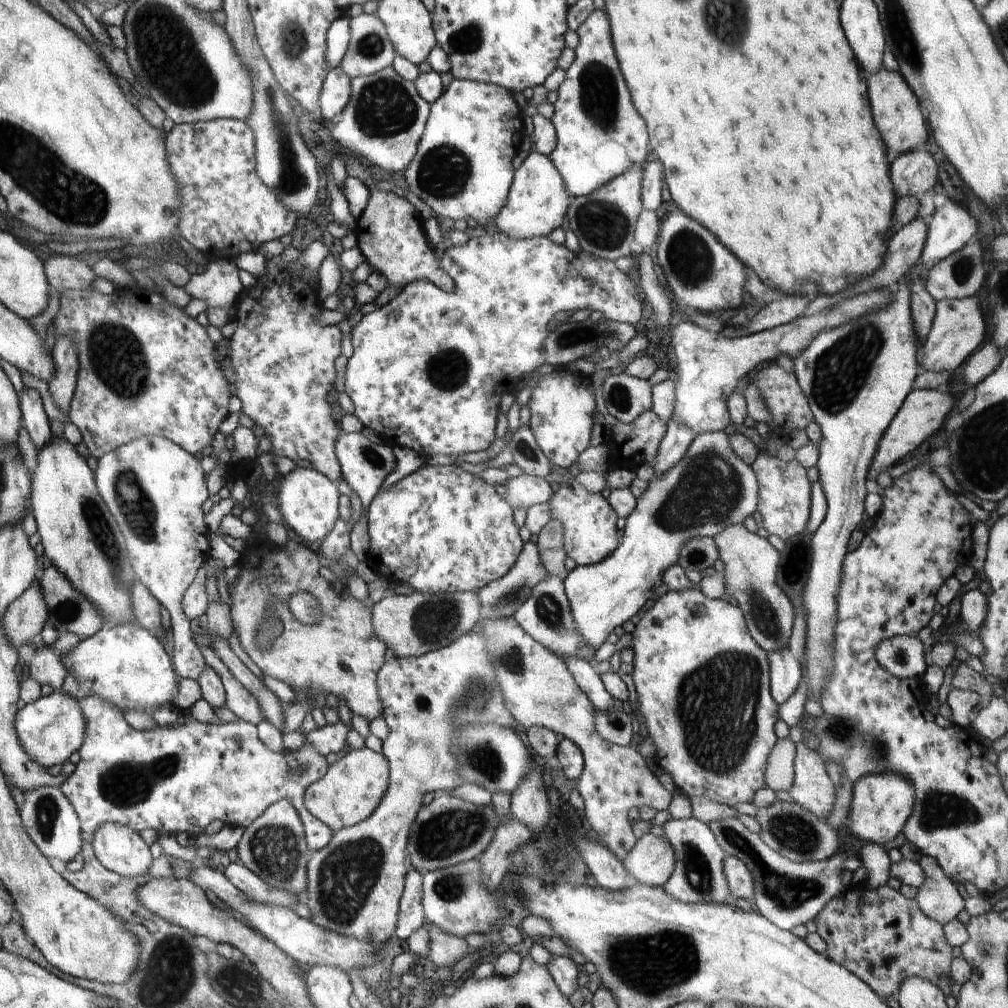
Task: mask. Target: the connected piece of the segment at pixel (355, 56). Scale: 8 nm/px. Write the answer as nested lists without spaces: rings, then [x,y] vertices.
[[[374,13],[352,17],[351,39],[339,64],[350,77],[373,75],[390,67],[397,53],[387,35],[385,24]]]

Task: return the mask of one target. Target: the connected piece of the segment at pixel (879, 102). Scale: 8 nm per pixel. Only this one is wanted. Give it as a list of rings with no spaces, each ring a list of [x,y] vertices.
[[[883,66],[876,72],[869,74],[868,96],[870,96],[870,108],[876,122],[877,129],[882,134],[882,140],[886,142],[888,162],[900,156],[903,152],[918,148],[926,142],[928,130],[926,119],[920,112],[919,100],[912,89],[906,84],[900,72],[888,71]]]

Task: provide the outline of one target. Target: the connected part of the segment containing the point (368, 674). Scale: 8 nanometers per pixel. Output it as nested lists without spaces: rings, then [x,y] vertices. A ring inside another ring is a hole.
[[[288,538],[284,545],[272,546],[270,554],[268,548],[264,548],[262,565],[256,564],[256,556],[260,556],[260,548],[252,548],[241,552],[237,563],[239,575],[234,582],[229,584],[231,623],[233,632],[238,636],[238,642],[242,650],[248,654],[248,658],[260,668],[262,674],[272,676],[280,682],[290,686],[296,693],[306,693],[310,699],[318,694],[334,694],[338,700],[344,700],[353,716],[376,720],[383,714],[380,695],[378,694],[377,677],[383,668],[386,645],[377,636],[373,629],[373,614],[359,600],[356,600],[342,586],[328,583],[321,575],[318,552],[310,547],[297,543]],[[297,592],[312,594],[319,602],[322,614],[316,624],[302,624],[294,618],[289,610],[289,598]],[[267,619],[278,619],[281,631],[278,636],[265,647],[257,645],[257,631]]]

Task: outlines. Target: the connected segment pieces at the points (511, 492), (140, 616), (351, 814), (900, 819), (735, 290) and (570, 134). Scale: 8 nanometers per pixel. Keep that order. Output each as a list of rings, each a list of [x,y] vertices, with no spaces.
[[[526,474],[512,477],[505,487],[507,495],[504,498],[508,497],[515,507],[530,508],[532,505],[548,503],[554,494],[546,479]]]
[[[136,580],[131,593],[131,601],[136,623],[154,635],[158,634],[158,638],[162,638],[164,636],[161,630],[162,606],[143,582]]]
[[[367,747],[350,751],[329,765],[320,781],[313,782],[305,794],[305,806],[333,832],[365,821],[377,810],[389,788],[388,759]]]
[[[890,771],[867,774],[853,784],[853,799],[847,825],[851,833],[864,842],[884,844],[901,832],[912,814],[914,801],[914,785],[902,775]]]
[[[684,213],[670,214],[659,235],[656,260],[674,295],[672,302],[676,307],[682,305],[707,314],[714,310],[734,310],[742,304],[742,290],[746,282],[744,266],[702,224]]]
[[[595,9],[576,32],[580,38],[580,45],[575,49],[574,61],[565,70],[565,79],[557,90],[558,99],[553,104],[554,115],[551,121],[557,134],[557,145],[549,156],[562,174],[572,198],[594,192],[632,165],[642,166],[647,162],[646,157],[651,152],[645,120],[633,105],[617,61],[607,12],[604,9]]]

